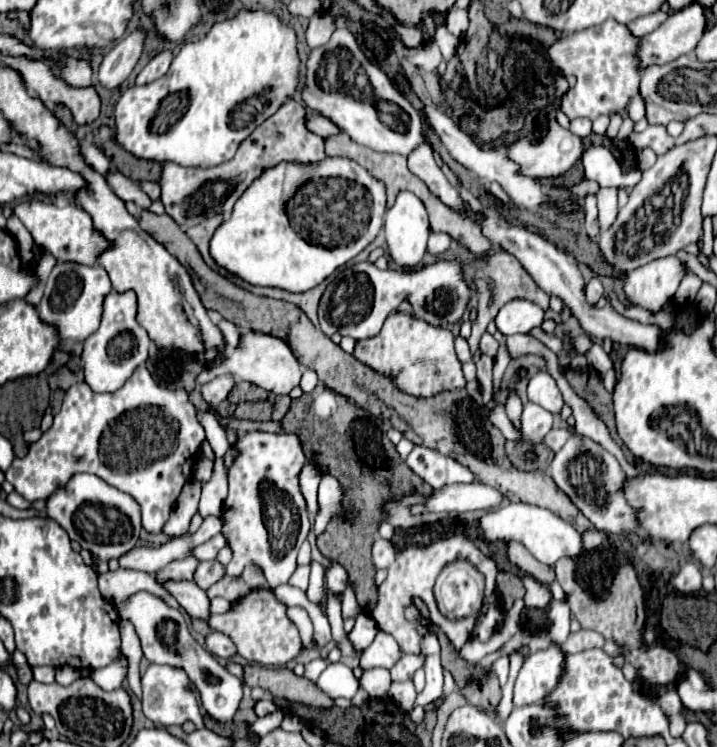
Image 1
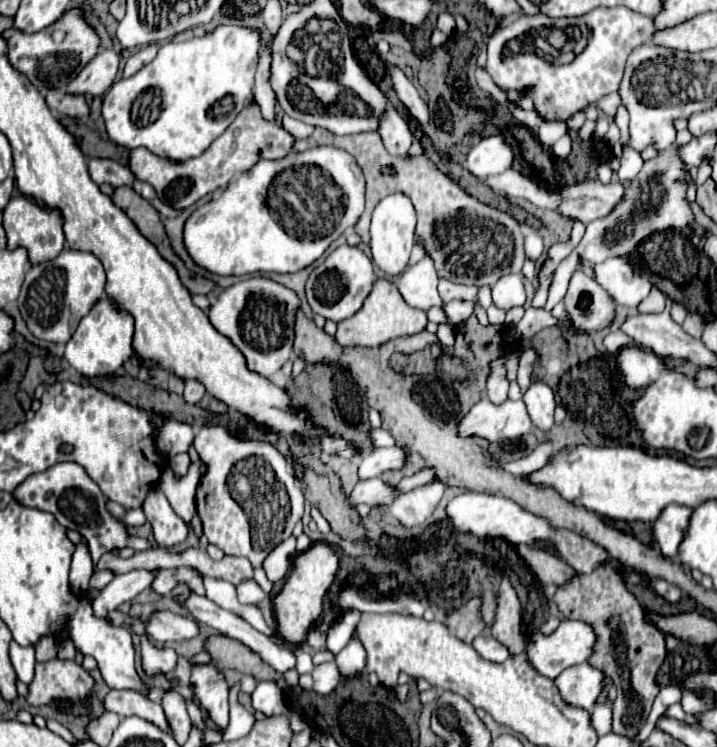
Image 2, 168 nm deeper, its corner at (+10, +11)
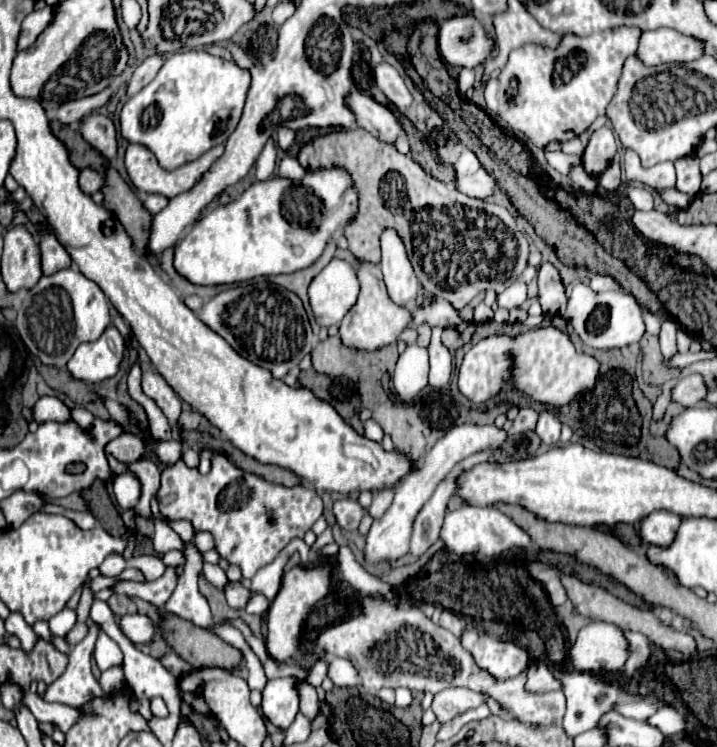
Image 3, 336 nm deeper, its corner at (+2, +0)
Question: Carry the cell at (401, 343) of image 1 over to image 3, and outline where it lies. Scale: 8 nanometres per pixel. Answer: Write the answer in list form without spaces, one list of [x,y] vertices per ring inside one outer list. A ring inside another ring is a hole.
[[[360,261],[356,275],[360,279],[360,299],[356,299],[356,307],[352,307],[352,311],[348,311],[348,315],[340,323],[342,343],[348,347],[366,349],[366,351],[374,351],[384,345],[396,343],[402,329],[406,329],[408,323],[412,321],[410,311],[406,307],[392,303],[392,299],[386,293],[386,285],[382,281],[382,271],[374,263]]]

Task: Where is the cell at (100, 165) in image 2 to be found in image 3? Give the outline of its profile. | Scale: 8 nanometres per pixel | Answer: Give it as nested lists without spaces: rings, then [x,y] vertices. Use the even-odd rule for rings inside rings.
[[[80,169],[78,173],[78,183],[80,183],[80,189],[86,193],[86,195],[94,195],[96,191],[102,189],[102,183],[104,183],[104,177],[94,171],[94,169]]]

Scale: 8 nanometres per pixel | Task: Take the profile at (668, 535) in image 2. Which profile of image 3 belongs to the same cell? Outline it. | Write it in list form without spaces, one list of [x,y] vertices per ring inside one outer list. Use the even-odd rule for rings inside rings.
[[[654,511],[652,515],[648,515],[648,519],[644,519],[644,523],[640,523],[638,535],[646,543],[666,547],[672,543],[678,525],[680,525],[678,515],[672,515],[670,511]]]

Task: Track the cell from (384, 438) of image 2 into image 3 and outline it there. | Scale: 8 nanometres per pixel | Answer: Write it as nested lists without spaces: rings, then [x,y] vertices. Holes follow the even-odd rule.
[[[368,419],[368,421],[364,423],[364,435],[366,435],[368,439],[372,439],[372,441],[382,441],[384,431],[382,431],[382,427],[380,427],[374,419]]]

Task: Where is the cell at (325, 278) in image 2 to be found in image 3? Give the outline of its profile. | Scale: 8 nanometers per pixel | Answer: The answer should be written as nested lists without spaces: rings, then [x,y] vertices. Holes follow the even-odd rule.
[[[332,259],[310,283],[308,297],[314,319],[320,327],[338,325],[356,303],[360,283],[356,269],[342,259]]]

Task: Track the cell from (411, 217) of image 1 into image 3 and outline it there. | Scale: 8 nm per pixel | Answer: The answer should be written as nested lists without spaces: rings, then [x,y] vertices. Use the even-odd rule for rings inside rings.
[[[394,229],[382,233],[382,261],[380,269],[384,273],[384,283],[388,295],[396,305],[408,305],[418,295],[418,279],[408,261],[402,239]]]

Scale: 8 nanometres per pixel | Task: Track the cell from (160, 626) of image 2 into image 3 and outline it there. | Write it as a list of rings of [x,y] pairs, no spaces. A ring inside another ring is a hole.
[[[140,613],[122,615],[118,627],[120,627],[122,635],[126,639],[130,639],[132,643],[146,643],[146,641],[152,639],[152,633],[154,633],[152,621],[146,615],[140,615]]]

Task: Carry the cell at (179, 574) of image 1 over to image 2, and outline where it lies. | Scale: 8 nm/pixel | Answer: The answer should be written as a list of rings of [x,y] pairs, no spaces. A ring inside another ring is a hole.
[[[132,570],[132,572],[114,576],[114,580],[100,592],[100,596],[94,598],[92,602],[94,614],[100,618],[106,618],[120,604],[134,600],[140,592],[152,586],[156,572],[158,570]]]

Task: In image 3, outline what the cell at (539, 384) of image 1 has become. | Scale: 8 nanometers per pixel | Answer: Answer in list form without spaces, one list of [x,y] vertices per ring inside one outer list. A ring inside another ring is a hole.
[[[542,411],[538,425],[536,425],[536,433],[542,439],[542,443],[556,445],[560,439],[560,427],[562,427],[562,423],[558,421],[554,411]]]

